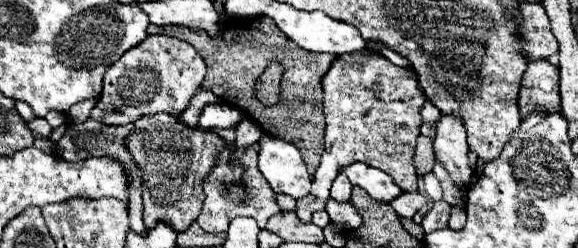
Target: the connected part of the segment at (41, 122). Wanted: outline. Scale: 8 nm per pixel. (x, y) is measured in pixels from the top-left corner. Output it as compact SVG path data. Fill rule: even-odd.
M35 119L35 121L27 123L27 125L29 125L29 129L31 129L33 133L41 135L43 139L47 139L47 137L53 133L53 129L49 129L49 123L47 123L45 119Z

